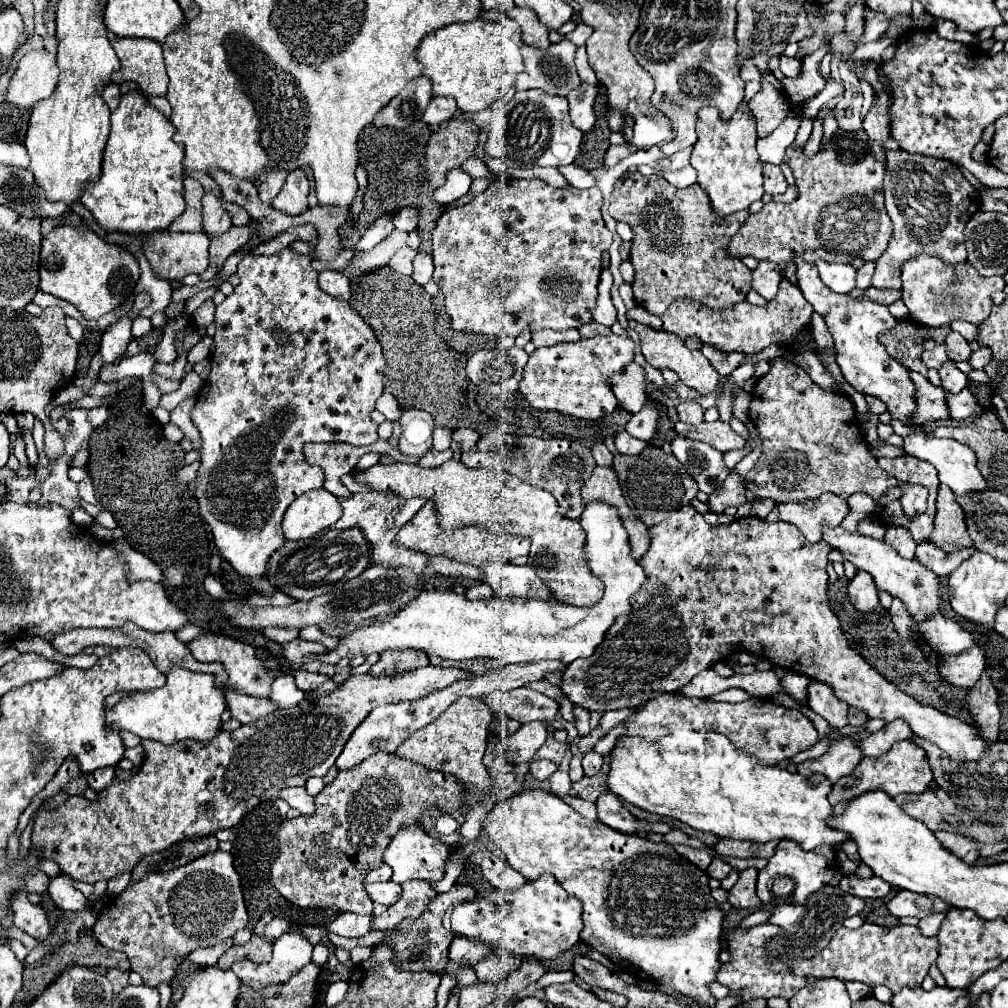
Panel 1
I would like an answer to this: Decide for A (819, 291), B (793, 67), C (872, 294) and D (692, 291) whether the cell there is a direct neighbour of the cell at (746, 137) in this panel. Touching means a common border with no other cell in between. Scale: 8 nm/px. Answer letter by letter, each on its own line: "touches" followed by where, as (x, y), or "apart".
A: apart
B: apart
C: apart
D: touches (712, 207)

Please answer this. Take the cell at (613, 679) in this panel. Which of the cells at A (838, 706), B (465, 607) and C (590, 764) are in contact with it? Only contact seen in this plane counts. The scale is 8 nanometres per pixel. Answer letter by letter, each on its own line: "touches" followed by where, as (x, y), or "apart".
A: touches (833, 690)
B: touches (617, 616)
C: apart

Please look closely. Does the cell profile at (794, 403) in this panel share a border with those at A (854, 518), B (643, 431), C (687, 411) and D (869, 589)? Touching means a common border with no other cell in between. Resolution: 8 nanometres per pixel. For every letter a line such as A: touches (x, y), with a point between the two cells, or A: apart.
A: touches (863, 493)
B: apart
C: apart
D: apart

